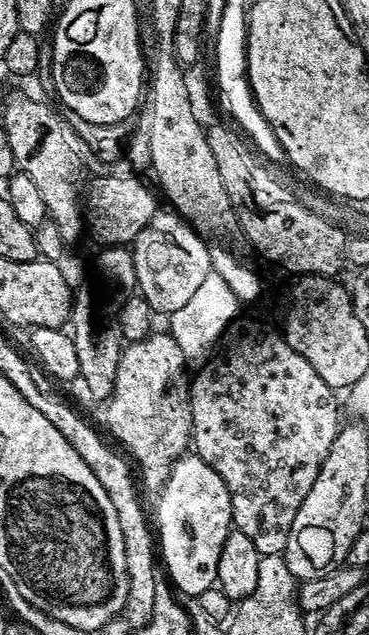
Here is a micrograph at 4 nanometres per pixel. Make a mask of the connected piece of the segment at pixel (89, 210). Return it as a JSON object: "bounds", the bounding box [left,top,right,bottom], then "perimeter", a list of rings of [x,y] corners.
{"bounds":[84,174,160,245],"perimeter":[[[133,174],[98,175],[89,180],[84,191],[84,227],[98,245],[130,245],[160,209],[153,186],[145,187]]]}

